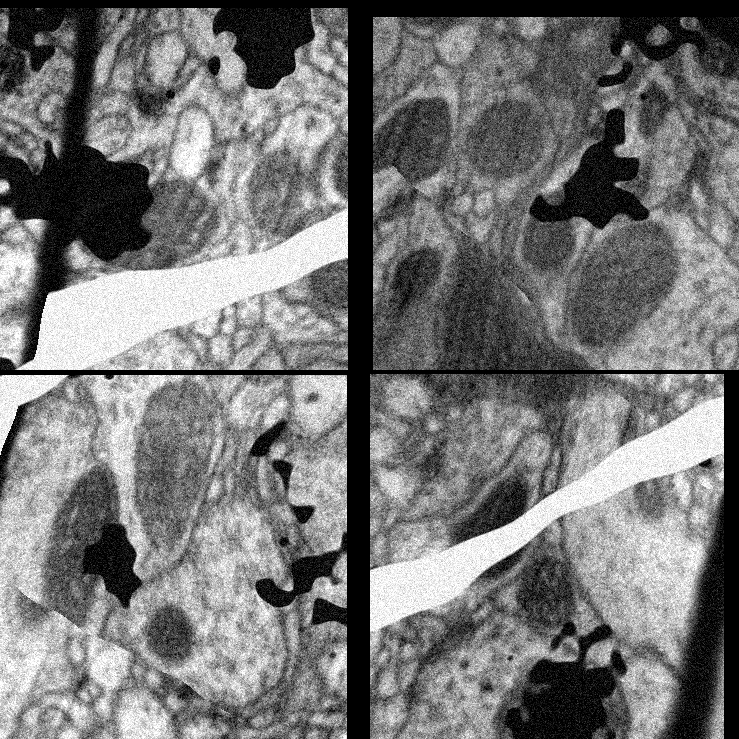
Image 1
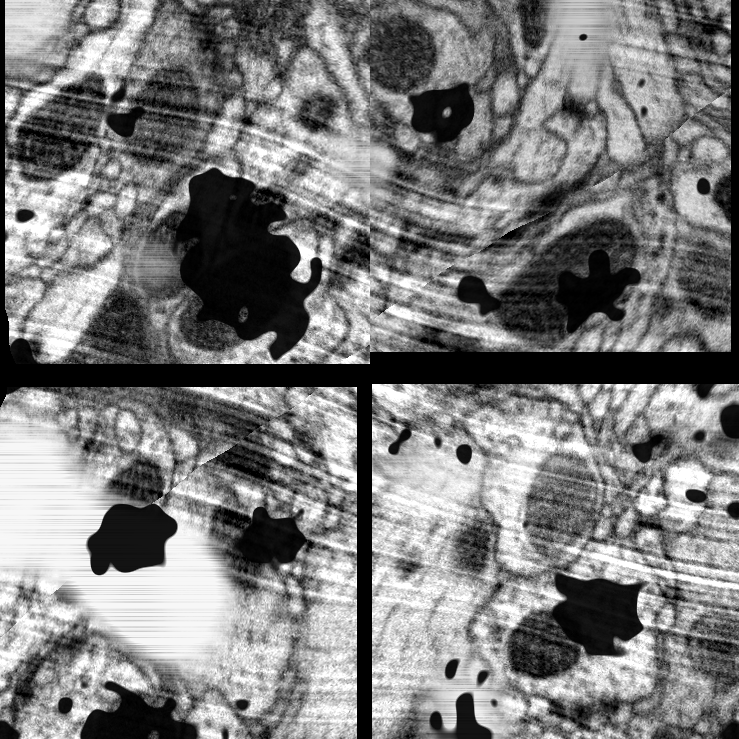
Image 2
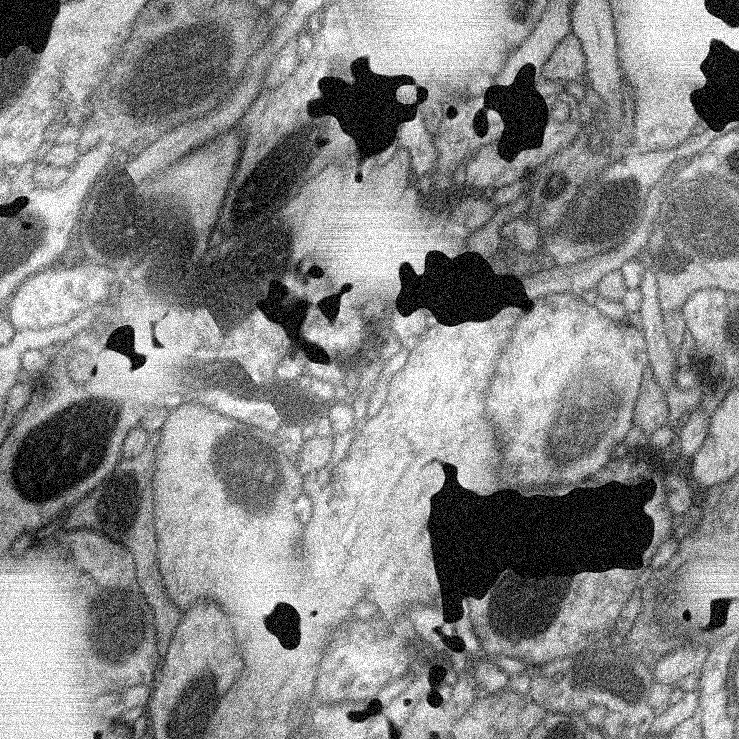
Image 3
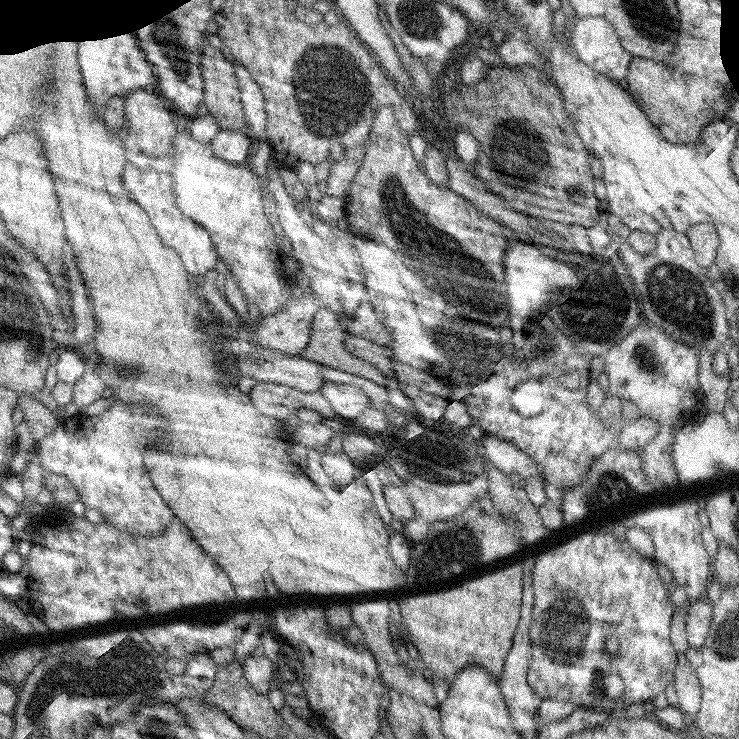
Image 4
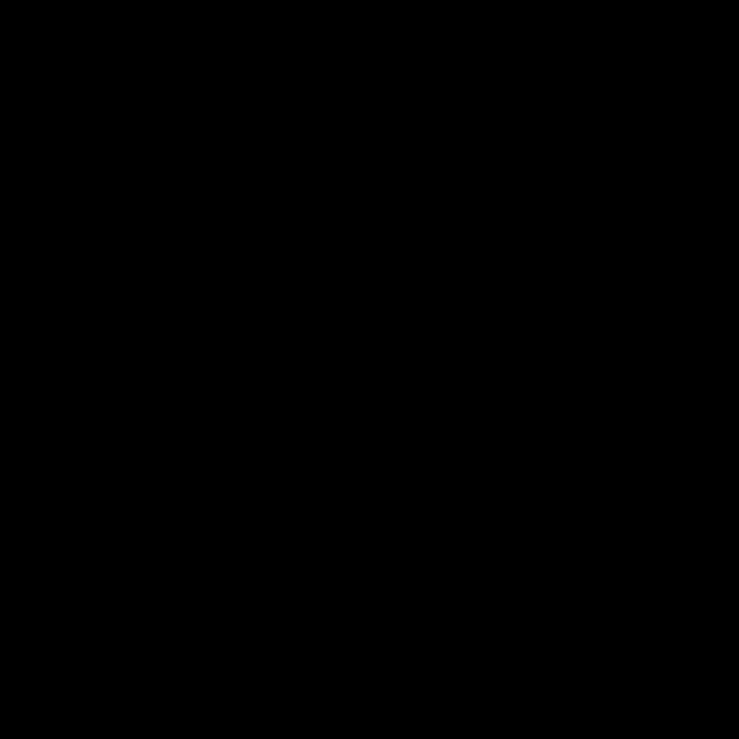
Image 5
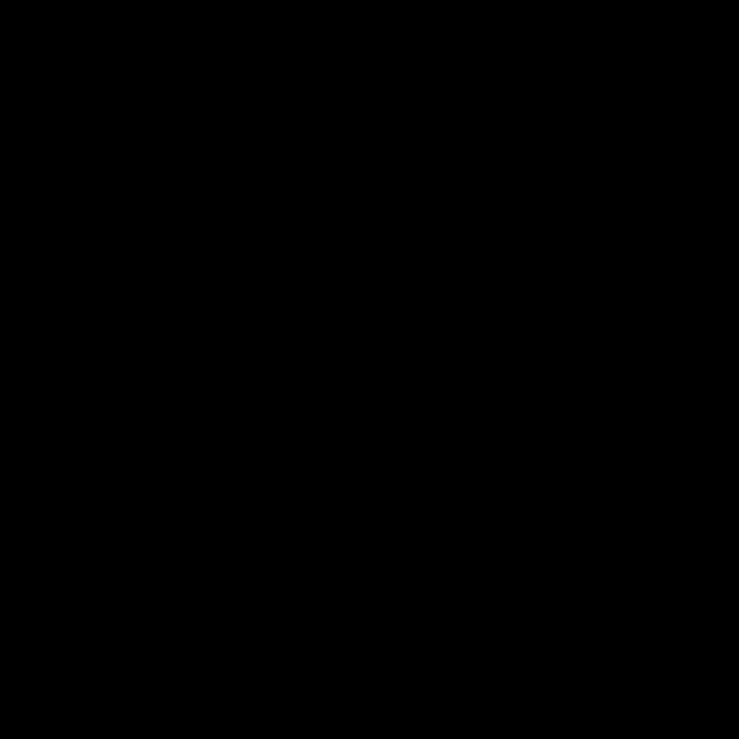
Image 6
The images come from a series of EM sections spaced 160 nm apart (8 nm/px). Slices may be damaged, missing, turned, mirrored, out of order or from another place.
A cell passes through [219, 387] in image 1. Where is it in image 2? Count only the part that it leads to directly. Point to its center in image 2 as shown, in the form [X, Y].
[717, 284]

